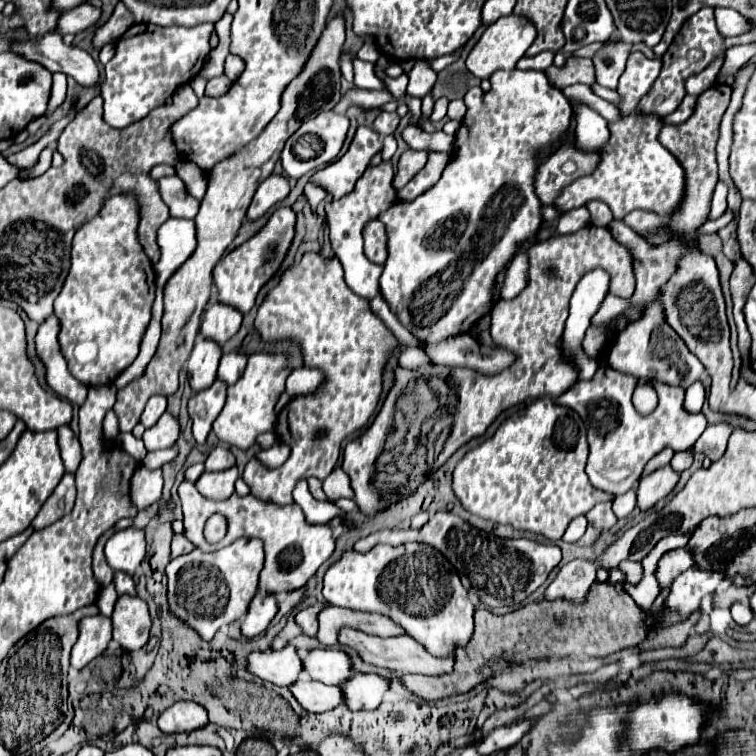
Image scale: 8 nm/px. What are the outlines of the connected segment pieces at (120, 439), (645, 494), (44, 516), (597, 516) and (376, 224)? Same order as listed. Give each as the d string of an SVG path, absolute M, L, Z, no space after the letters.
M119 433L119 435L117 435L117 443L119 443L129 455L139 457L139 461L143 461L145 455L147 455L147 449L145 449L143 441L141 441L141 439L135 439L133 433Z
M665 465L651 475L643 477L637 487L637 505L641 511L651 509L655 503L665 499L679 481L679 473L673 471L671 465Z
M65 473L55 491L49 495L49 499L43 503L39 515L33 519L35 529L43 529L45 525L55 523L63 515L67 515L73 509L75 503L75 475Z
M599 503L599 505L595 505L595 507L587 513L587 521L589 521L595 529L599 529L599 531L603 533L603 531L609 531L611 527L615 527L617 517L615 517L615 513L613 513L613 509L611 509L611 503Z
M373 219L362 231L364 252L367 258L383 265L387 258L387 234L385 225L379 219Z

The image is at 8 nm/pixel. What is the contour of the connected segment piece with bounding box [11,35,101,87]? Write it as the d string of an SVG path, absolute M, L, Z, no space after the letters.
M45 35L39 41L13 45L11 51L21 53L33 61L39 61L53 73L63 71L83 87L97 87L101 81L101 69L93 55L85 49L65 45L59 35Z

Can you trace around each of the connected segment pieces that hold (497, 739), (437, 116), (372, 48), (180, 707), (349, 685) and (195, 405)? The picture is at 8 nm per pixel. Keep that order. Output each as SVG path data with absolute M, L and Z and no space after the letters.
M521 719L521 721L515 721L507 727L501 727L501 729L495 729L491 731L479 745L479 753L481 755L491 755L495 751L501 751L501 749L507 749L511 745L515 745L517 741L521 741L521 737L525 735L525 731L529 731L529 725L533 725L531 719Z
M446 97L436 100L434 103L433 112L429 119L433 122L441 120L447 114L448 103L449 101Z
M365 42L358 51L357 58L375 64L379 59L380 55L381 51L375 43Z
M177 701L169 709L165 709L157 721L163 733L181 733L205 727L209 723L207 709L203 709L195 701Z
M359 673L359 675L353 675L349 681L345 681L345 685L341 685L341 693L345 697L345 705L351 711L377 709L387 687L389 687L389 681L381 679L379 675Z
M215 381L209 389L191 395L189 417L193 421L193 435L197 443L205 443L213 421L217 419L217 415L225 405L225 393L227 393L227 385Z

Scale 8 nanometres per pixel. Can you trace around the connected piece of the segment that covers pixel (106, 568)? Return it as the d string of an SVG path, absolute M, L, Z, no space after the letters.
M113 529L103 533L95 545L93 554L92 554L92 570L97 581L102 584L103 587L109 585L112 582L114 571L107 563L104 546L105 541L113 535Z

